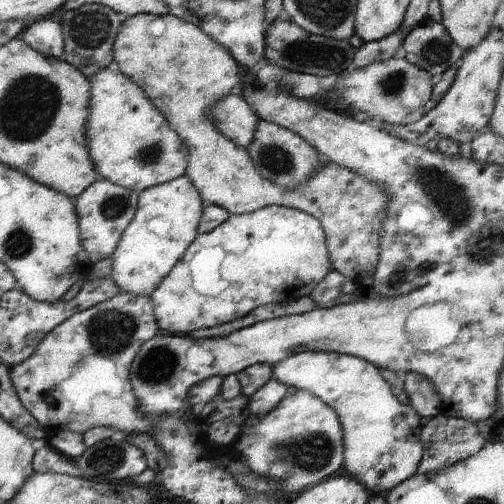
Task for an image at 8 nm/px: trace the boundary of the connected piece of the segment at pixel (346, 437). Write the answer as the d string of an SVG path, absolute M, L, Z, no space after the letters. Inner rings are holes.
M306 351L296 353L291 357L287 357L282 362L275 364L273 366L273 378L284 383L287 387L294 386L294 388L297 388L298 390L306 390L310 392L310 394L314 394L314 396L317 396L322 402L325 402L330 408L334 409L334 412L338 415L338 420L340 420L340 424L342 425L342 442L344 442L343 466L351 476L355 476L358 482L364 484L372 495L380 495L381 492L392 490L392 488L398 486L401 482L404 482L406 479L417 474L418 465L424 456L424 449L422 448L421 443L421 430L424 427L422 425L423 419L414 410L414 407L410 404L402 404L402 402L394 396L391 385L380 376L378 367L374 366L371 362L366 362L366 360L350 355Z

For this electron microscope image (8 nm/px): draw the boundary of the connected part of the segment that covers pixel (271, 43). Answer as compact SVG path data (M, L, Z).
M282 17L272 24L267 24L264 42L266 42L264 59L274 66L331 79L344 74L352 67L357 52L357 49L352 47L347 40L336 40L310 34L295 22Z

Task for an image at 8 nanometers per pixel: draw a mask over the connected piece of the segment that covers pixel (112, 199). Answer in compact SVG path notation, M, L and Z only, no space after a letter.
M100 178L88 186L80 196L74 198L80 228L80 242L92 263L112 256L124 230L134 218L139 193L128 190L108 179Z

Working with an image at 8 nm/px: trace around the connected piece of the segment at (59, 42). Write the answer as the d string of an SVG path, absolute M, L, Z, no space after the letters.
M49 17L29 22L21 34L22 42L26 42L32 50L47 57L62 58L64 52L64 39L61 23Z

